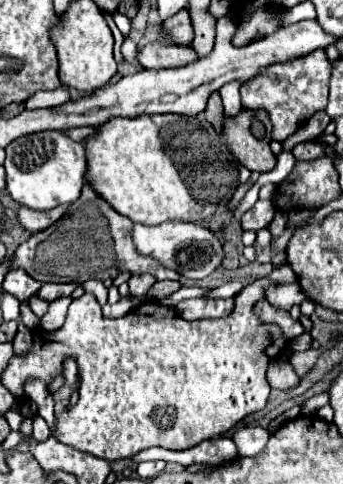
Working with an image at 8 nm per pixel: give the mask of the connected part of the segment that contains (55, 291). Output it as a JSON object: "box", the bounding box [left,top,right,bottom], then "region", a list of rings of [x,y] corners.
{"box":[36,283,76,301],"region":[[[46,283],[40,287],[40,291],[36,295],[42,297],[44,301],[54,301],[62,295],[72,295],[74,289],[76,289],[74,283]]]}

